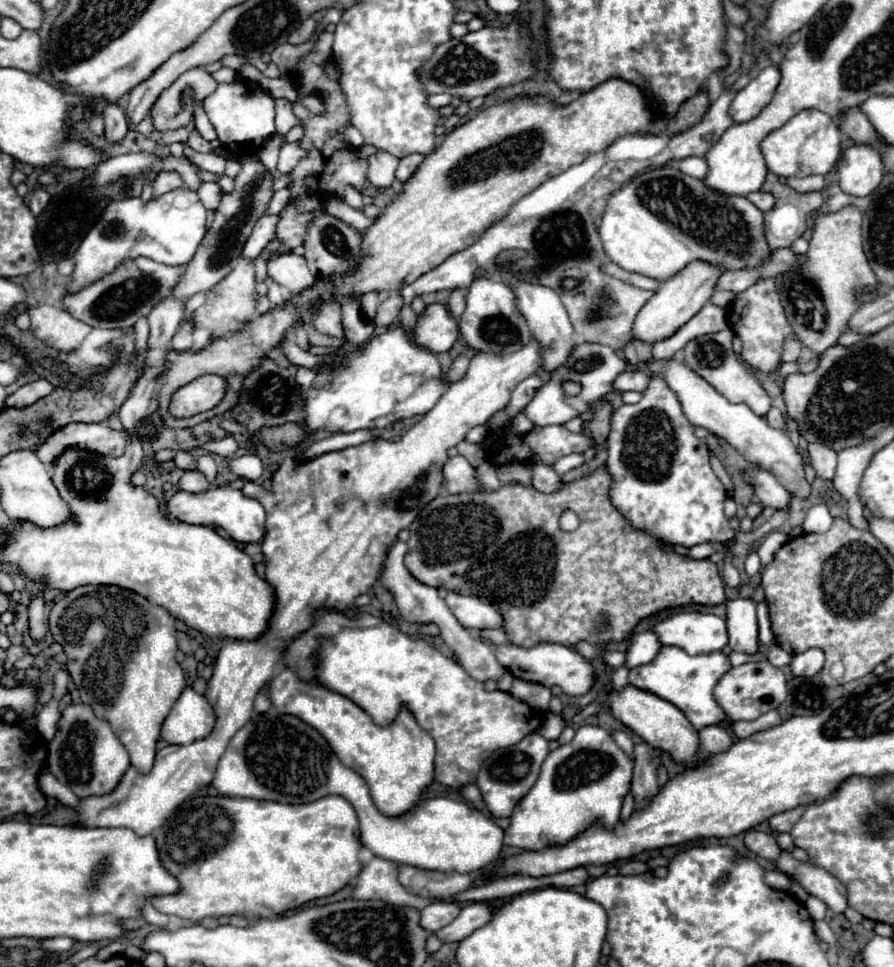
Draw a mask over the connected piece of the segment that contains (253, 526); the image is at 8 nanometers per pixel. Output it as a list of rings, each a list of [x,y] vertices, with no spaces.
[[[231,484],[215,486],[215,488],[209,488],[205,492],[197,492],[197,494],[181,490],[169,498],[167,510],[169,510],[171,518],[187,522],[187,524],[205,524],[205,526],[217,524],[233,540],[243,542],[243,544],[259,542],[265,534],[265,510],[263,510],[263,506],[257,500],[247,498],[241,490],[233,488]]]

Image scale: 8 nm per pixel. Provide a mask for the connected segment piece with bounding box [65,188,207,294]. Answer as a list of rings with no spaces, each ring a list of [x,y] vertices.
[[[175,188],[159,198],[151,198],[149,202],[143,202],[141,198],[109,200],[101,212],[101,222],[85,234],[73,254],[75,268],[65,286],[67,294],[75,294],[81,288],[91,286],[125,260],[135,260],[139,256],[169,266],[187,264],[205,236],[205,216],[207,210],[203,208],[197,192],[189,188]]]

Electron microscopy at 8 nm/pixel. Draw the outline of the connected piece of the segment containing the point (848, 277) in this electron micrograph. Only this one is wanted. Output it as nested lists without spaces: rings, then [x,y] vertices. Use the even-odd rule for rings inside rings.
[[[845,206],[837,212],[821,212],[815,216],[813,234],[809,240],[809,250],[805,252],[805,262],[799,262],[793,270],[783,272],[775,278],[775,286],[781,298],[781,304],[785,308],[789,326],[793,328],[797,340],[813,350],[813,354],[823,354],[827,348],[837,344],[837,338],[845,332],[845,320],[863,304],[871,302],[875,298],[875,292],[867,294],[865,298],[857,298],[855,290],[859,286],[875,286],[877,278],[867,262],[867,256],[863,252],[861,244],[861,210],[857,206]],[[813,296],[819,298],[825,304],[825,328],[821,332],[815,332],[807,318],[809,312],[813,312]]]

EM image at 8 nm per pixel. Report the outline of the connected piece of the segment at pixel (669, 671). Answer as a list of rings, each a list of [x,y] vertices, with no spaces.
[[[661,646],[657,656],[649,664],[629,670],[629,682],[641,690],[649,690],[661,696],[663,700],[671,702],[687,716],[687,720],[695,728],[703,728],[703,726],[725,722],[725,712],[721,712],[721,706],[713,700],[713,684],[717,684],[721,672],[727,672],[729,668],[731,662],[721,650],[711,654],[691,656],[683,648]]]

